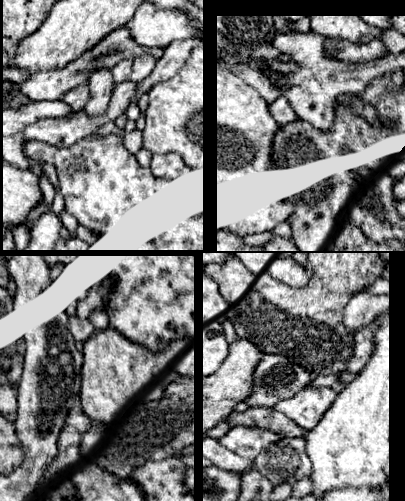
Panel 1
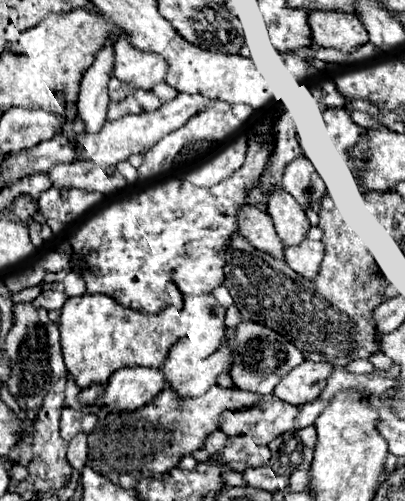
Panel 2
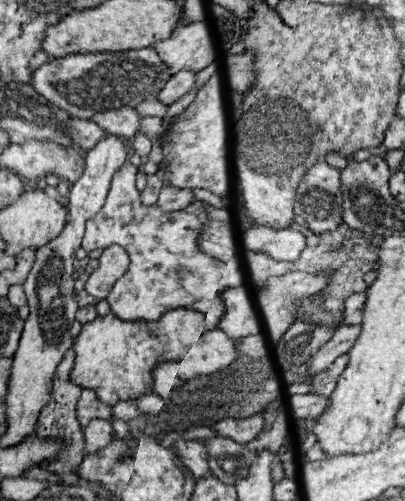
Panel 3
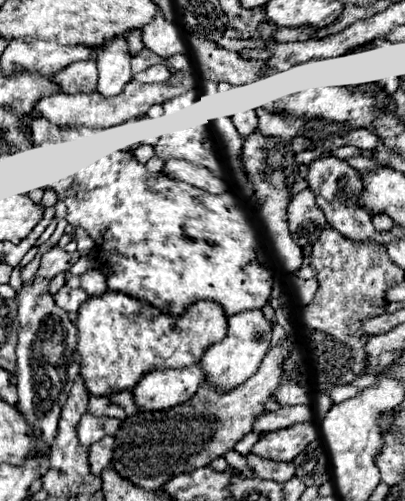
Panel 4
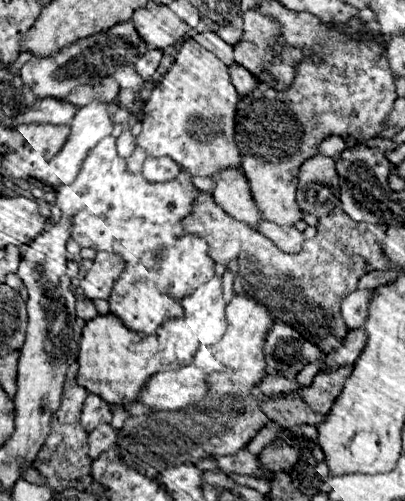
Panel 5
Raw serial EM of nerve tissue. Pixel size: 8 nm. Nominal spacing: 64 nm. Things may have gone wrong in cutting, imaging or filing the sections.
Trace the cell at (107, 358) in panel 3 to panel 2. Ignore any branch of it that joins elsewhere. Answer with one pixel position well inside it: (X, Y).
(99, 334)

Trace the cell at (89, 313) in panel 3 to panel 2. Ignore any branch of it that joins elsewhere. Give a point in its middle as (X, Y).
(52, 299)

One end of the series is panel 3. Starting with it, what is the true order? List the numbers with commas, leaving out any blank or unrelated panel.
3, 5, 1, 4, 2

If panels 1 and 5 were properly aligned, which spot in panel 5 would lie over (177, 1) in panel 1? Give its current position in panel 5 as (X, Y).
(173, 2)

